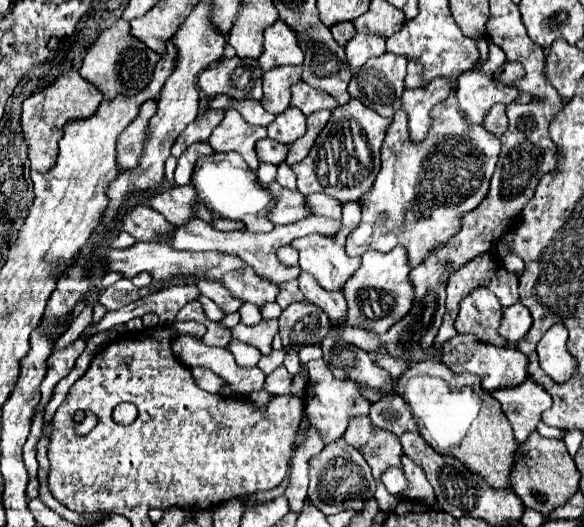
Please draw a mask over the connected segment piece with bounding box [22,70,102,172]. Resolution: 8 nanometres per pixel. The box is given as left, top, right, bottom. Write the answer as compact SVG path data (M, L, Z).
M70 70L54 78L54 82L42 90L32 92L22 104L22 130L30 148L30 164L38 172L46 172L58 154L58 142L64 134L64 126L72 118L92 116L98 104L102 102L102 92L90 84L80 72Z

